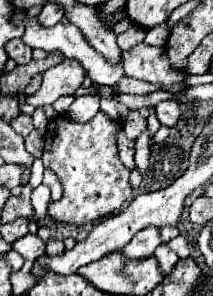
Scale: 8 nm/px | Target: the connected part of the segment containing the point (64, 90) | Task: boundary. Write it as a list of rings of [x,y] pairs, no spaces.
[[[64,59],[62,63],[54,65],[44,73],[38,93],[26,97],[26,103],[34,107],[42,107],[42,105],[54,103],[62,95],[74,95],[74,91],[82,85],[84,77],[86,73],[84,69],[80,69],[78,61]]]

